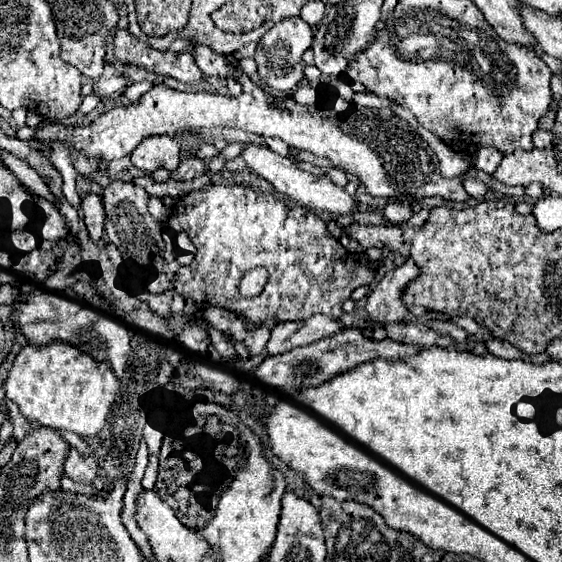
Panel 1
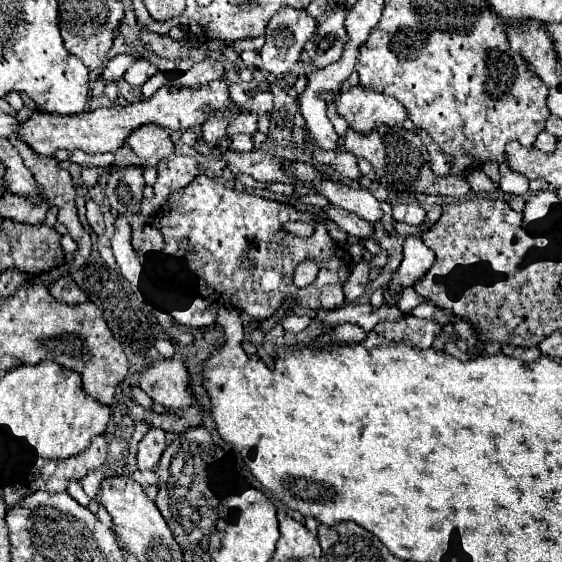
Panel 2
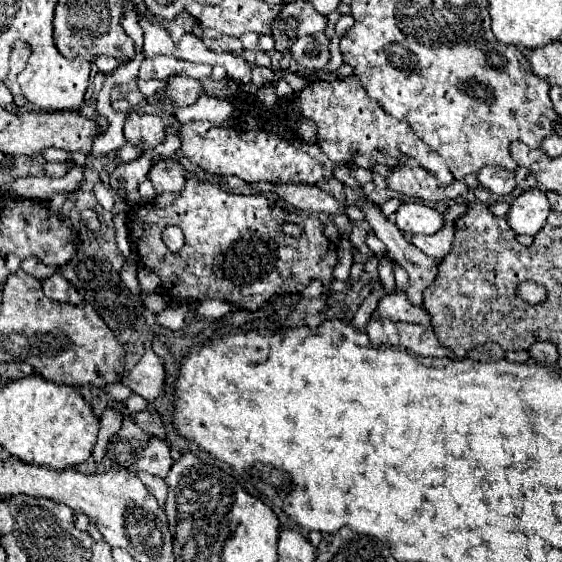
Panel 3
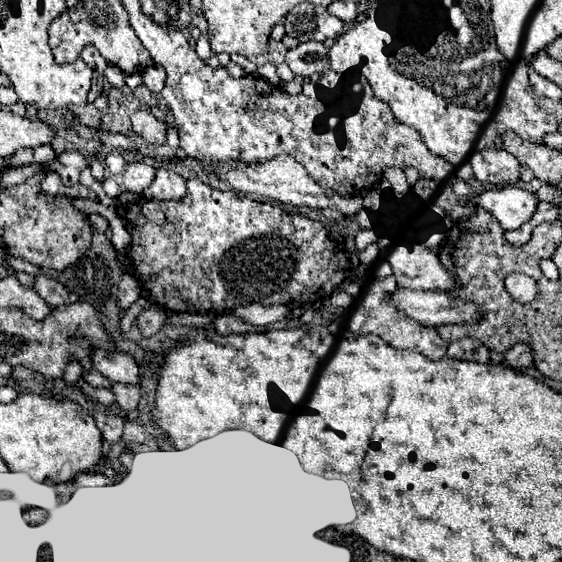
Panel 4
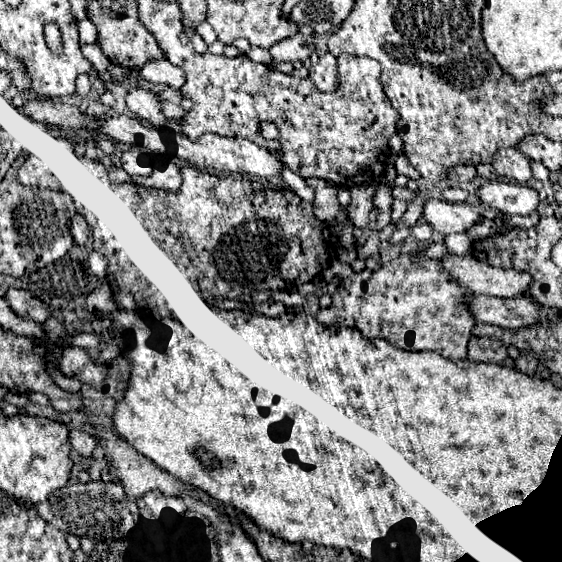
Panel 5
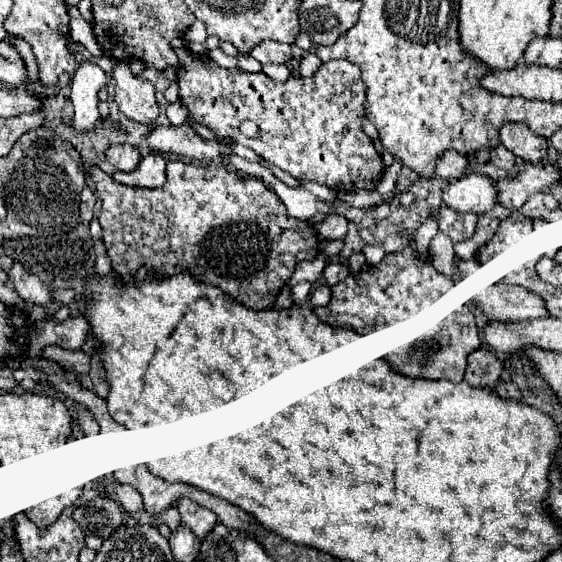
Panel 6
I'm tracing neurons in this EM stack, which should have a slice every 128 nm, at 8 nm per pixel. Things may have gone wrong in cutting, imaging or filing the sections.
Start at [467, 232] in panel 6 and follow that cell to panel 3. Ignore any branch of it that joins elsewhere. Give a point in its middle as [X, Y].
[414, 218]

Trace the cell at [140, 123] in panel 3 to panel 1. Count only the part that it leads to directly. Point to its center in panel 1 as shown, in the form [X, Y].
[156, 153]

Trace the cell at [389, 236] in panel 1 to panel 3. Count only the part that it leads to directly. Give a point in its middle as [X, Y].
[308, 198]

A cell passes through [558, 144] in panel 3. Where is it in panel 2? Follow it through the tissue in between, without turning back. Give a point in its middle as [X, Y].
[546, 142]

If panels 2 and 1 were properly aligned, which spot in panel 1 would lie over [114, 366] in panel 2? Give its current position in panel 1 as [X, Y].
[121, 353]

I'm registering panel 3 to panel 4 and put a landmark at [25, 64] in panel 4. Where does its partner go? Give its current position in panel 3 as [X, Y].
[20, 61]

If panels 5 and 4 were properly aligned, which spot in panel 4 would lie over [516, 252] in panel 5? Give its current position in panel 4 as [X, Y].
[499, 257]

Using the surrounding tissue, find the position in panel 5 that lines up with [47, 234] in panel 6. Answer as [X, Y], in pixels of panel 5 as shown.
[40, 259]

